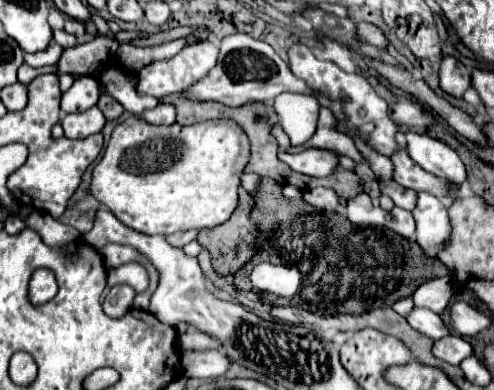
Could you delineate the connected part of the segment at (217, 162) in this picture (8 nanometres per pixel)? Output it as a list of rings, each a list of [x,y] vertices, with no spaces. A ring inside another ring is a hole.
[[[137,116],[119,122],[103,152],[103,158],[93,168],[91,194],[107,206],[125,226],[143,234],[169,236],[181,230],[201,230],[223,224],[237,208],[237,188],[243,168],[249,160],[247,134],[233,120],[199,122],[191,126],[153,126]]]

